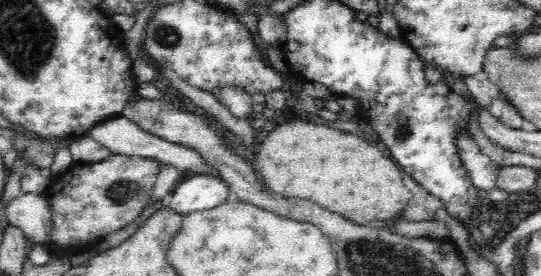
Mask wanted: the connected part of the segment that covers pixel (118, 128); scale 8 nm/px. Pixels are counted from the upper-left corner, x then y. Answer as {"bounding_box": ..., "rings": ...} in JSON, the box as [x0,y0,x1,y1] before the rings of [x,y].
{"bounding_box":[85,115,221,178],"rings":[[[120,115],[99,122],[98,125],[89,128],[85,135],[94,138],[98,144],[113,154],[153,159],[158,163],[170,165],[178,170],[193,170],[196,174],[207,174],[214,178],[221,178],[219,168],[216,168],[215,164],[211,166],[207,162],[207,158],[200,155],[200,152],[196,151],[195,148],[183,146],[182,143],[168,142],[167,139],[142,130],[135,122]]]}

